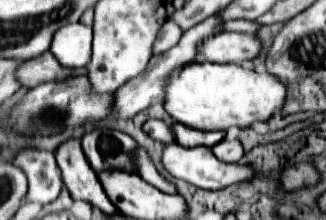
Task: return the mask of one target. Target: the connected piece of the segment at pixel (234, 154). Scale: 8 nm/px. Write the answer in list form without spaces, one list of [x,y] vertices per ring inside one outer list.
[[[225,138],[213,146],[213,154],[223,162],[241,162],[245,150],[237,138]]]

